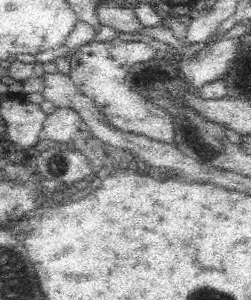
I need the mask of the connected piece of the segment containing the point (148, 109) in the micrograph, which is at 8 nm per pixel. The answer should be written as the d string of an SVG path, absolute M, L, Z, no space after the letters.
M119 39L109 43L89 41L82 45L75 53L76 56L71 59L69 76L75 87L93 100L107 121L120 131L143 135L167 145L175 145L176 118L167 109L158 108L155 103L147 102L126 82L126 77L134 65L151 61L157 53L153 47L141 41Z

